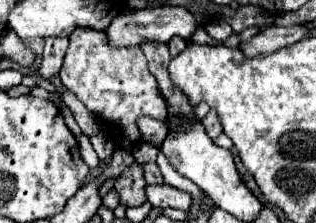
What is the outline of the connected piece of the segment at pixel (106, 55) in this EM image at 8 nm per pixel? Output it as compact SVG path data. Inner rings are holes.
M75 28L69 40L71 44L67 48L63 68L59 72L61 82L107 128L115 128L115 132L111 132L113 136L135 140L137 144L141 140L137 118L149 116L159 122L167 118L165 100L157 88L155 78L147 70L147 60L139 46L111 48L111 44L107 44L107 32L95 32L91 28Z

